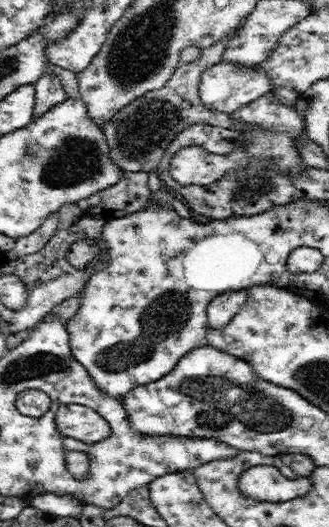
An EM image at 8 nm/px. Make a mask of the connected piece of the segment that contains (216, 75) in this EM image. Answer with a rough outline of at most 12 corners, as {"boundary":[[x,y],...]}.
{"boundary":[[229,62],[207,68],[199,98],[230,115],[271,91],[255,67]]}

